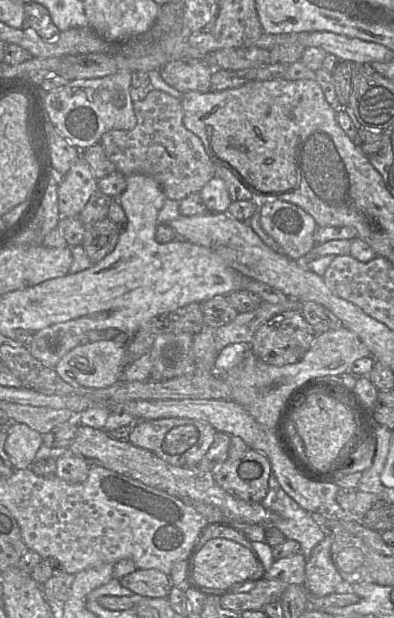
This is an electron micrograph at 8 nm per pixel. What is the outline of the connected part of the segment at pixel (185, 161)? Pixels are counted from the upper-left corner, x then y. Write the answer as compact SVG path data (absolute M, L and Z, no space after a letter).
M150 88L146 98L134 102L133 107L137 118L134 129L109 130L100 139L100 144L108 159L115 165L116 171L125 176L143 174L152 177L170 200L180 201L191 194L199 193L215 177L216 165L205 151L200 138L185 128L181 101L163 91Z

